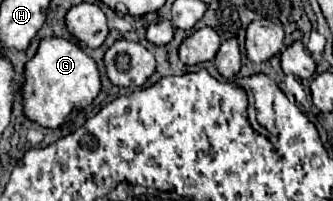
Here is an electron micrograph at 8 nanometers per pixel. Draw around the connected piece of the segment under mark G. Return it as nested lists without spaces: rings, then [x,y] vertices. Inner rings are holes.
[[[43,38],[39,42],[35,56],[25,64],[25,82],[21,86],[23,114],[43,128],[59,128],[73,110],[83,110],[85,106],[89,106],[93,98],[99,94],[99,90],[101,90],[101,78],[93,58],[89,58],[73,40]]]

